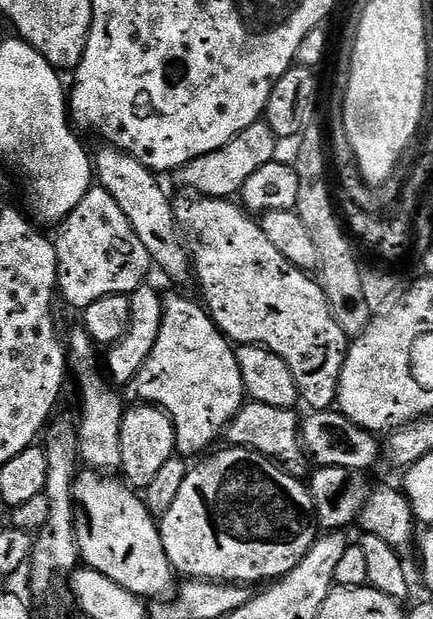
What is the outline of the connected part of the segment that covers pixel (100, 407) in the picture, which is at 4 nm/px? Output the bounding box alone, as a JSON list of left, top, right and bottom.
[68,326,124,474]

